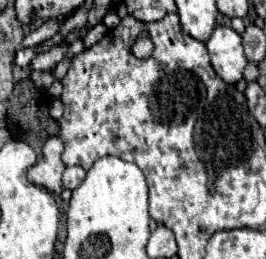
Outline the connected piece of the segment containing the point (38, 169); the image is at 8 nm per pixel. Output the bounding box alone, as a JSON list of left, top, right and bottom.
[27,136,65,194]

